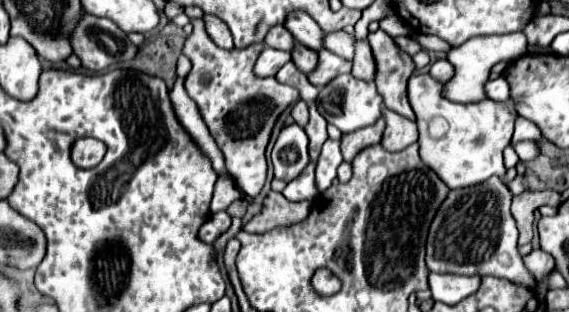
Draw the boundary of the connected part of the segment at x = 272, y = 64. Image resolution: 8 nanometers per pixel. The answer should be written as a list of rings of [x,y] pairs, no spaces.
[[[266,46],[256,60],[254,74],[258,74],[258,76],[276,76],[276,72],[282,68],[282,64],[286,64],[290,58],[292,58],[290,52],[282,52],[282,50]]]

